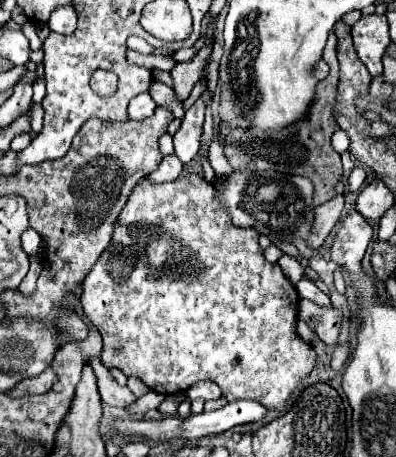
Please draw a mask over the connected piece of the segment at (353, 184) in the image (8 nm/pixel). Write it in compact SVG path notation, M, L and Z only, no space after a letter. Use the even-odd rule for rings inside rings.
M353 168L351 176L349 176L349 190L359 190L365 182L365 170L363 168Z

